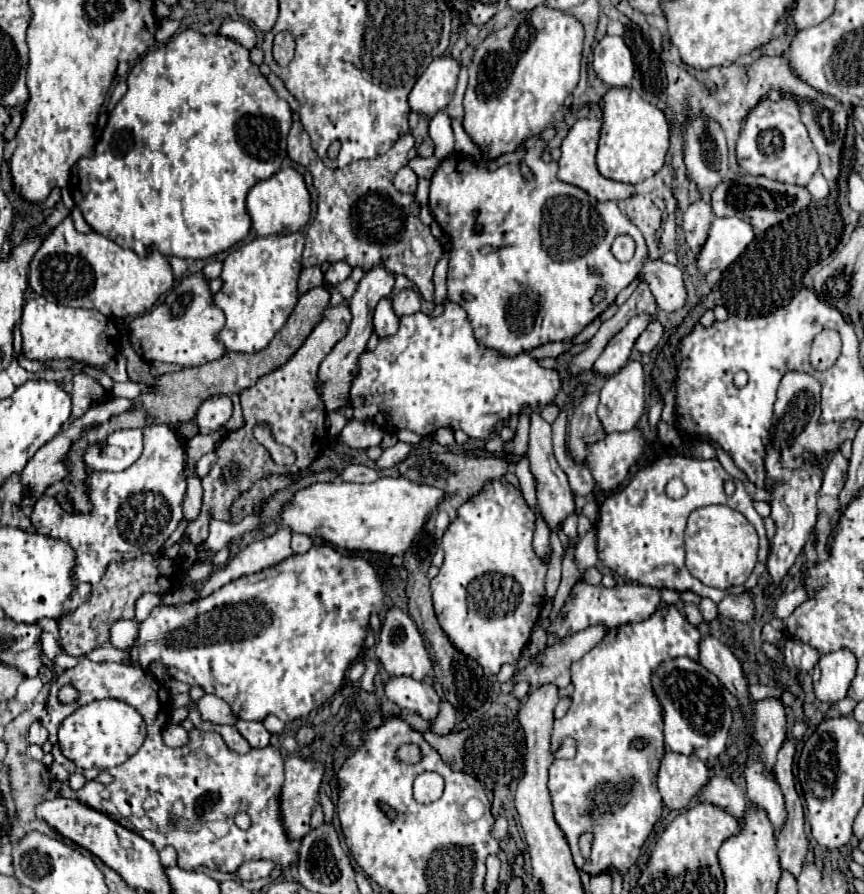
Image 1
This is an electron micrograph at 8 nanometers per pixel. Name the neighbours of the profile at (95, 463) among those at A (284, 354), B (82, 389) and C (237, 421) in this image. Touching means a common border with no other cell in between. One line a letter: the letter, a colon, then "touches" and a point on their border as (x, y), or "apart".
A: touches (102, 440)
B: apart
C: apart

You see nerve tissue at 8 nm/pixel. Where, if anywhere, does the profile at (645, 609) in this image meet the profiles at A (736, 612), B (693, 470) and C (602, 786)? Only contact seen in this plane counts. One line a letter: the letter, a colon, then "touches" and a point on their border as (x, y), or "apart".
A: apart
B: touches (641, 584)
C: touches (636, 621)

